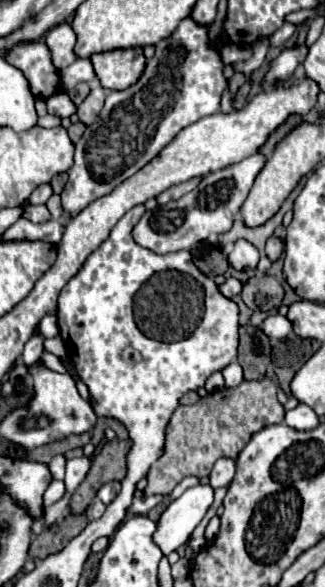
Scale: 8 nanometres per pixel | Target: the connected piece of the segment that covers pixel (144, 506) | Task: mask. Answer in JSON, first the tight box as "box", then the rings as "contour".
{"box":[127,496,163,514],"contour":[[[135,496],[131,506],[127,508],[129,514],[147,514],[155,504],[159,504],[163,498],[161,496]]]}

